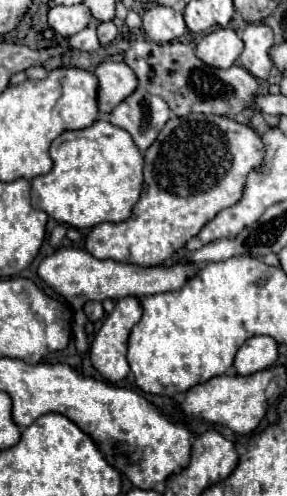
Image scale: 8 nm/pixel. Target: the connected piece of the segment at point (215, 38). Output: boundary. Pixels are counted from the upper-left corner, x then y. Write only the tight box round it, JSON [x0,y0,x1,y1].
[196,27,244,69]

